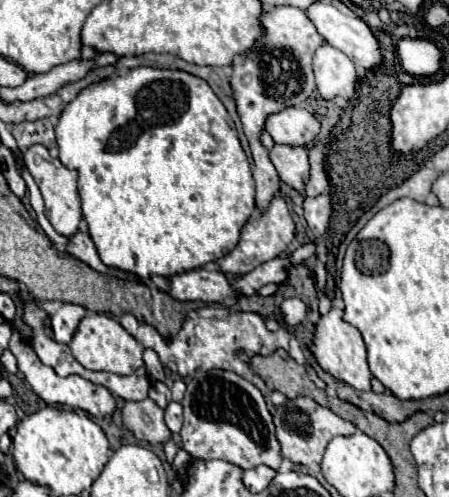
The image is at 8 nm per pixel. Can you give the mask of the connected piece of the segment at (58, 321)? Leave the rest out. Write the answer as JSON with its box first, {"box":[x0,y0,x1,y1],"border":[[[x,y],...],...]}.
{"box":[51,304,85,344],"border":[[[63,304],[53,316],[51,316],[51,330],[53,330],[53,338],[59,344],[69,344],[69,340],[73,338],[79,320],[83,318],[85,308],[77,306],[77,304]]]}

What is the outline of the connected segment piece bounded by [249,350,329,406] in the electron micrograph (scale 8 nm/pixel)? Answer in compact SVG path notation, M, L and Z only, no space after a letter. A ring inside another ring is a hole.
M275 350L269 356L251 356L249 366L257 376L263 378L269 390L277 390L287 398L309 396L321 406L329 406L329 396L309 378L305 378L303 368L285 350Z

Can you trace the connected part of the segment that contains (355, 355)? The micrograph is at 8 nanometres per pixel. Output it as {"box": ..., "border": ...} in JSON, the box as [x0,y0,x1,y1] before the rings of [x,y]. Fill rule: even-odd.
{"box":[309,308,371,390],"border":[[[331,308],[325,316],[319,318],[315,332],[313,332],[313,340],[309,344],[311,354],[315,356],[317,364],[329,372],[335,380],[341,380],[357,390],[369,390],[369,380],[371,380],[371,372],[367,366],[367,350],[361,338],[361,332],[353,326],[349,326],[347,322],[343,322],[343,310],[339,308]]]}

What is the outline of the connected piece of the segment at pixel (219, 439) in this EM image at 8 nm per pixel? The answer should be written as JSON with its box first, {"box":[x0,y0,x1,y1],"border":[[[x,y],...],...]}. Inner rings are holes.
{"box":[181,370,283,470],"border":[[[225,370],[197,372],[195,376],[187,378],[187,392],[181,404],[185,418],[181,442],[193,458],[219,458],[237,464],[243,470],[259,464],[279,470],[283,456],[275,438],[275,426],[263,394],[251,382]]]}

